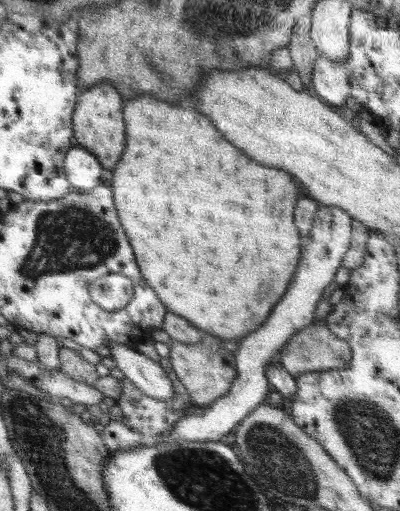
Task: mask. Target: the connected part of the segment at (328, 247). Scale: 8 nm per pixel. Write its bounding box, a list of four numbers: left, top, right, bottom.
[103,205,352,452]

